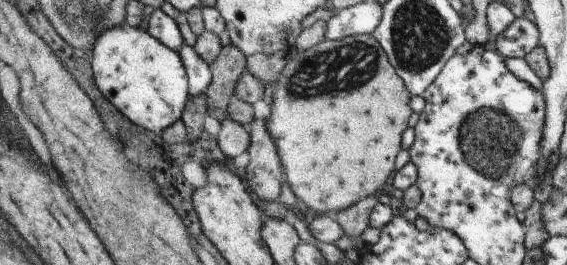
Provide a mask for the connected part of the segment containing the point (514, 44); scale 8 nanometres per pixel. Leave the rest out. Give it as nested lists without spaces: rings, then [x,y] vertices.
[[[516,18],[516,21],[495,40],[496,49],[503,57],[525,58],[541,45],[537,24],[526,18]]]

